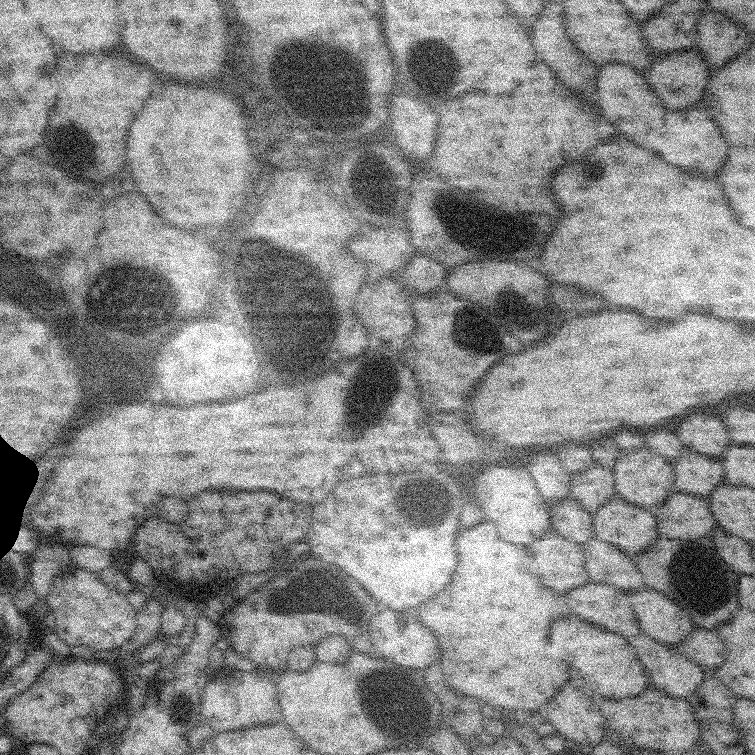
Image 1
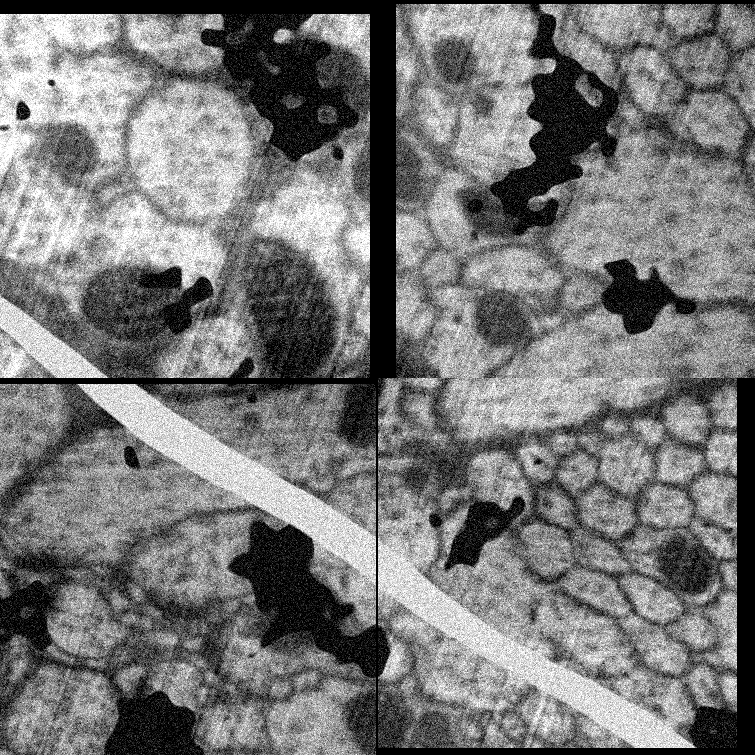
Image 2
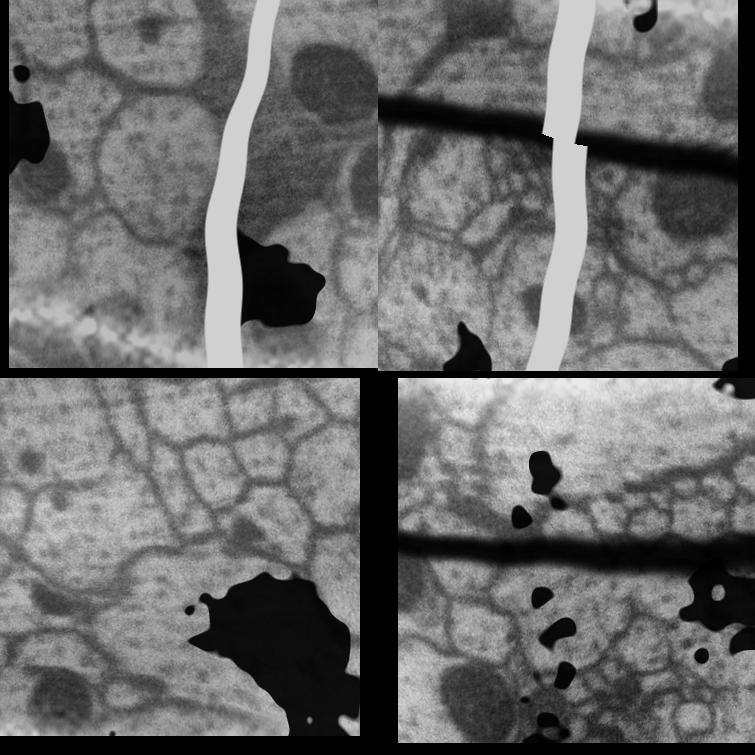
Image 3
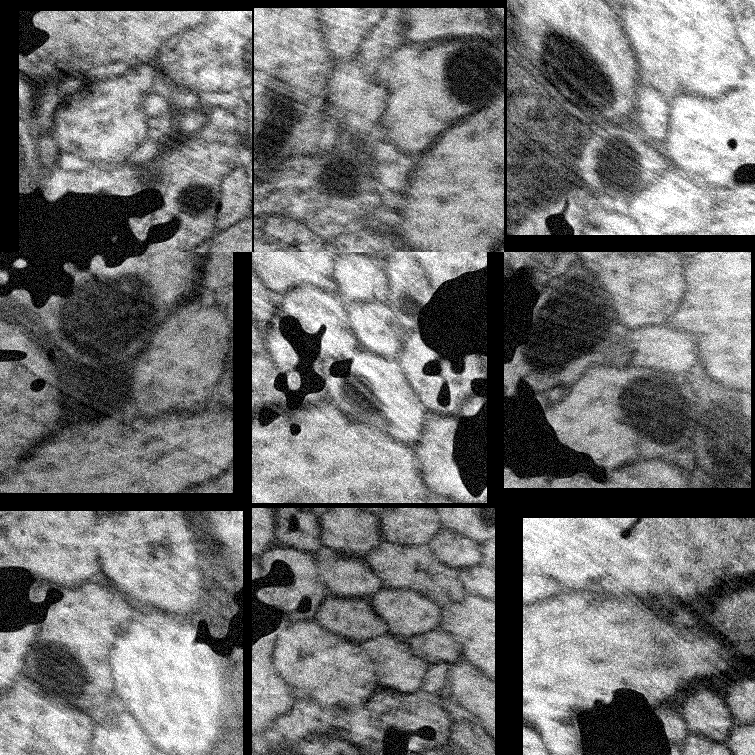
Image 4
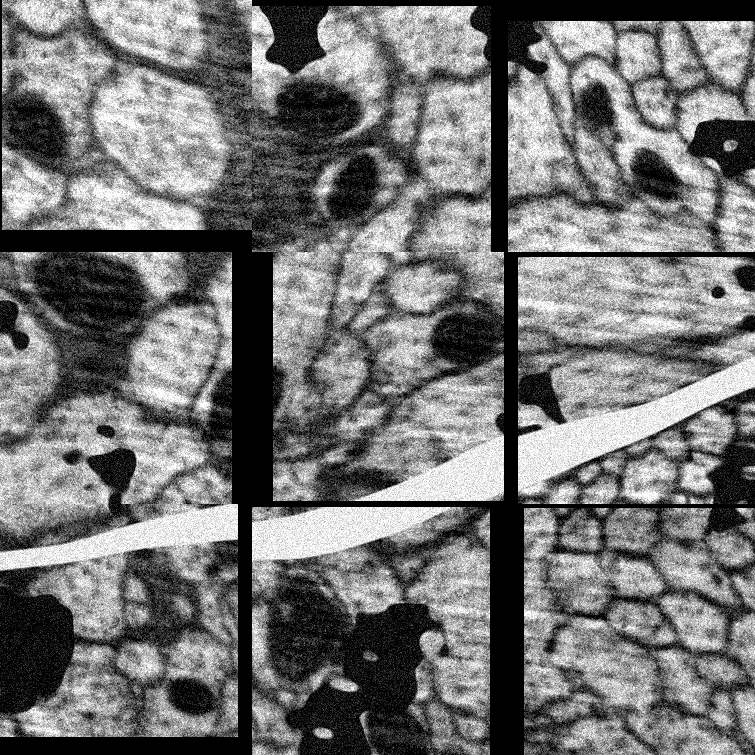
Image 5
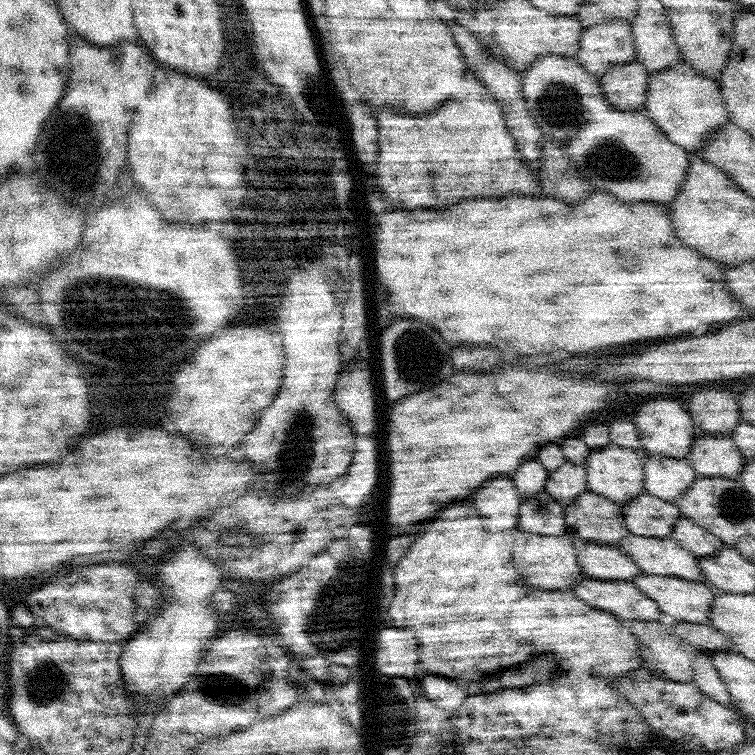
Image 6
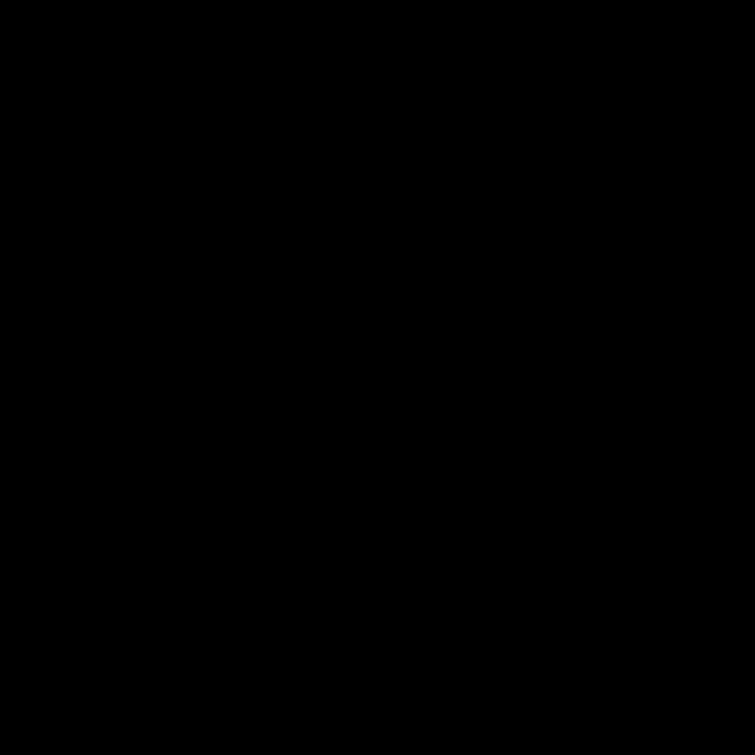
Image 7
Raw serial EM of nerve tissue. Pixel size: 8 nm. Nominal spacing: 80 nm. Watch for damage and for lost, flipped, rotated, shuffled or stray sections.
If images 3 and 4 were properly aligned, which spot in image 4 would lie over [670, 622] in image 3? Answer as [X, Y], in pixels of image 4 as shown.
[335, 707]

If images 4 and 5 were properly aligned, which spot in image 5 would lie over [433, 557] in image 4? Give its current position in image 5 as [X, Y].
[714, 558]

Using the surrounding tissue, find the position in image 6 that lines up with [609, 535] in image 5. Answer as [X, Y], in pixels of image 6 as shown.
[576, 523]

